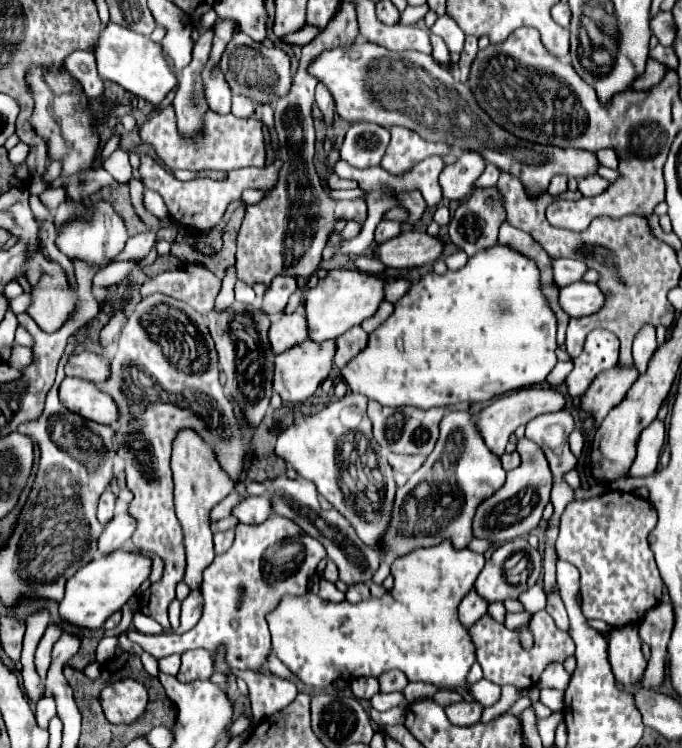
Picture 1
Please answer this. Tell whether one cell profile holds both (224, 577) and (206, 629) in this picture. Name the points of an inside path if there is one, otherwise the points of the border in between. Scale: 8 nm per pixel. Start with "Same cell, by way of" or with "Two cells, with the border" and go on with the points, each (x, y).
Same cell, by way of (220, 634)

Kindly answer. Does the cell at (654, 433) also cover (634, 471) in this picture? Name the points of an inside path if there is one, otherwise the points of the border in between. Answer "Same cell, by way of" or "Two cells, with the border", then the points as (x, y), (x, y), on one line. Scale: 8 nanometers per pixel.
Same cell, by way of (645, 453)

